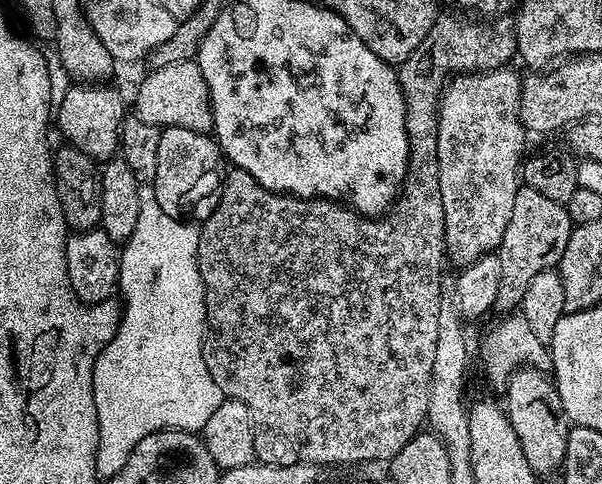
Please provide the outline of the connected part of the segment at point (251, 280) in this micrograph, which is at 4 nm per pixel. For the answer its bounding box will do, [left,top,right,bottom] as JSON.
[199,16,516,467]

